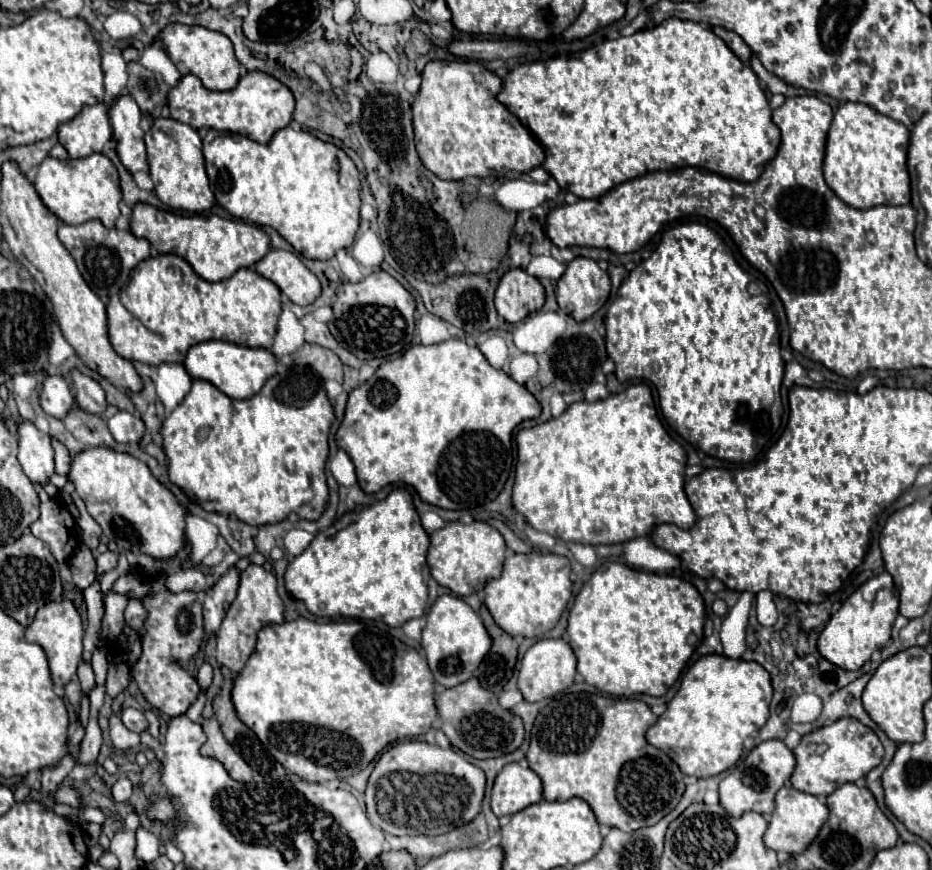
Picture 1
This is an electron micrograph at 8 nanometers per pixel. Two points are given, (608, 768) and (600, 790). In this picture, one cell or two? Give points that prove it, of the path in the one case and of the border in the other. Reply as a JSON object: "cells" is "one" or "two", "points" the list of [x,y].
{"cells":"one","points":[[603,781]]}

